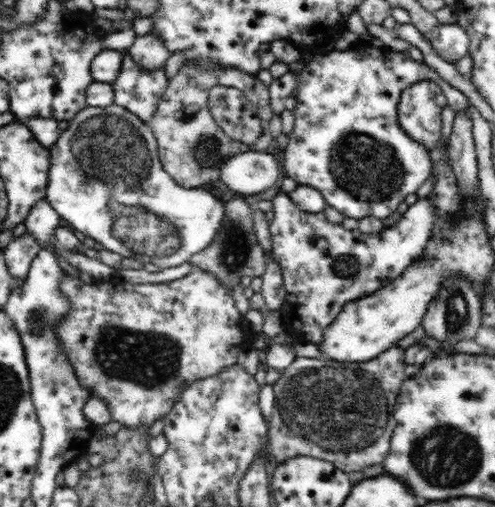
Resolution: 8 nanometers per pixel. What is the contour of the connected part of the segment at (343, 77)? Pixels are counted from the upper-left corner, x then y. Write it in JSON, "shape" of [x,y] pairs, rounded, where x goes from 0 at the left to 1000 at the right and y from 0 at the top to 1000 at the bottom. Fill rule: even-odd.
{"shape":[[[723,79],[699,99],[636,105],[614,130],[600,168],[592,260],[580,266],[582,286],[574,298],[572,347],[590,351],[602,365],[634,369],[646,377],[663,406],[691,424],[719,434],[739,428],[768,434],[802,418],[808,400],[824,385],[840,383],[871,349],[875,318],[871,298],[853,282],[828,272],[804,241],[808,183],[844,162],[881,162],[903,207],[919,219],[943,219],[954,207],[941,185],[913,172],[885,142],[861,126],[848,126],[818,103],[784,95],[760,95]]]}

